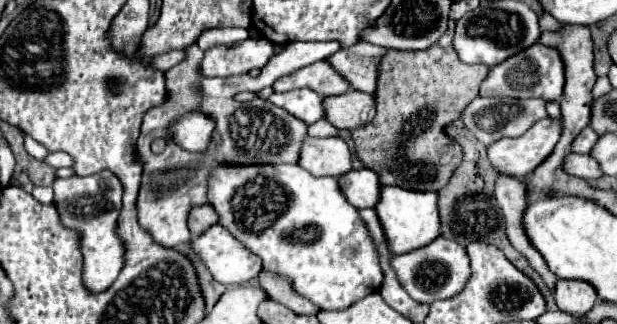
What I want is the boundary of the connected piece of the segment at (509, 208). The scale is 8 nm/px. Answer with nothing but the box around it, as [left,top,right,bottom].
[495,175,557,291]

